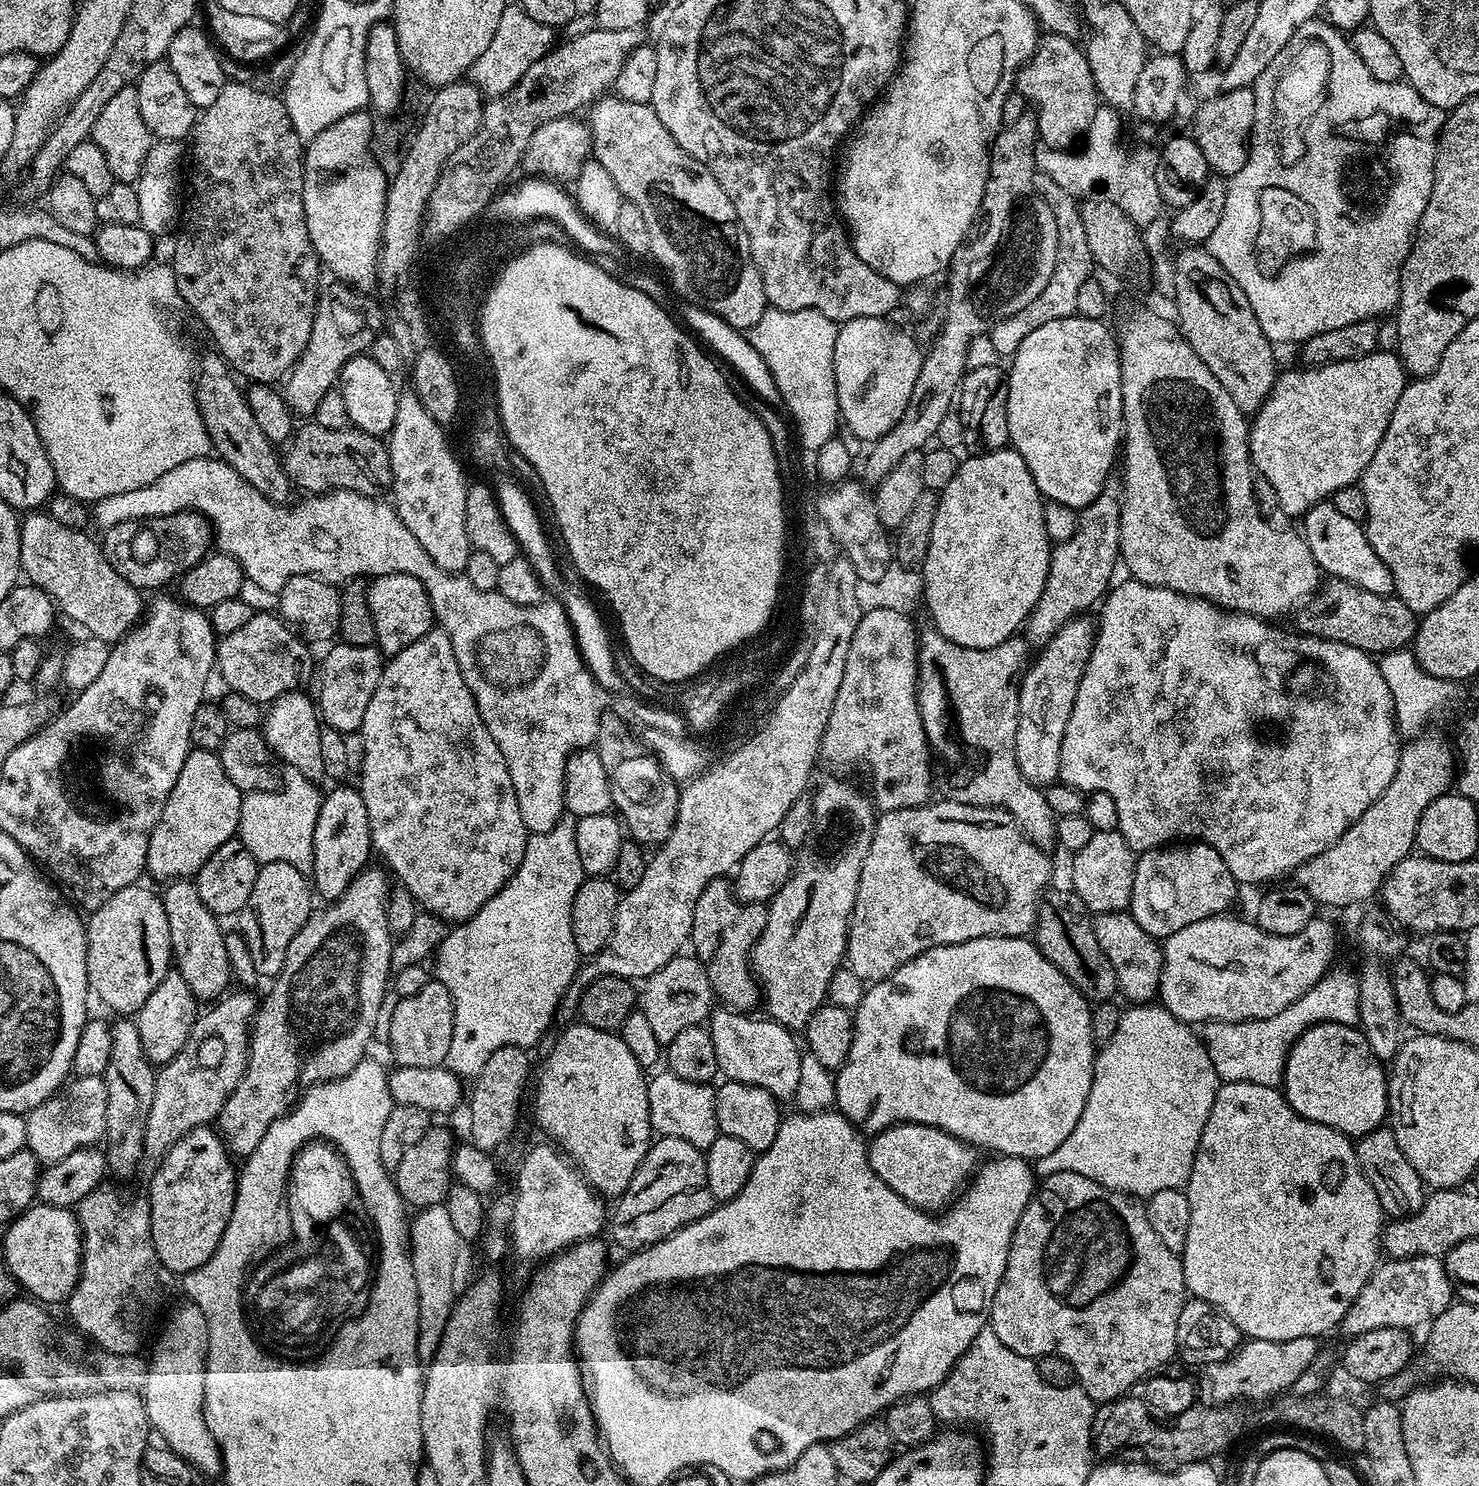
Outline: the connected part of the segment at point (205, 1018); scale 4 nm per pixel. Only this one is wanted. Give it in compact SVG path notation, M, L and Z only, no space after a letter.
M232 990L220 997L211 1005L209 1012L201 1011L197 1015L194 1026L190 1030L190 1038L186 1038L186 1046L178 1050L169 1064L163 1065L156 1073L154 1086L154 1106L150 1106L150 1119L146 1122L146 1138L144 1139L144 1160L159 1162L164 1155L190 1130L211 1125L217 1119L230 1094L243 1078L248 1065L248 1041L252 1021L258 1011L258 996L252 990Z

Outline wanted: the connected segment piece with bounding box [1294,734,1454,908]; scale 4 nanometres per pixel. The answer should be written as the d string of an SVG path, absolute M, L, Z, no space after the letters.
M1421 734L1409 739L1399 749L1396 773L1386 790L1326 850L1295 869L1295 883L1310 894L1317 905L1348 908L1360 904L1381 891L1384 880L1403 859L1409 857L1416 843L1418 818L1422 810L1443 796L1454 784L1454 748L1440 736Z

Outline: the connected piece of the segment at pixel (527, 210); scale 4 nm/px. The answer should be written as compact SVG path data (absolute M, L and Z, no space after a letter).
M529 177L525 181L525 184L520 184L517 188L509 187L507 190L501 191L496 199L492 201L490 212L493 212L500 220L551 220L556 228L564 224L560 232L565 237L569 236L573 240L571 243L581 253L585 248L592 248L592 251L588 254L592 258L621 255L622 249L619 240L609 235L607 231L597 228L580 211L580 206L575 199L569 193L568 196L564 193L567 191L559 183L543 180L540 177Z

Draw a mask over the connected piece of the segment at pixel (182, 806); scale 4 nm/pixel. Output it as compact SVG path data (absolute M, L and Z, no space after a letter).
M192 748L186 762L182 766L182 774L178 774L178 782L174 782L174 790L166 798L166 806L162 806L162 818L158 826L154 826L154 834L150 834L150 846L144 863L147 875L156 880L171 882L195 877L198 870L227 840L233 839L239 830L240 802L242 793L230 778L226 778L226 770L222 770L222 762L216 752L207 752L201 748Z

